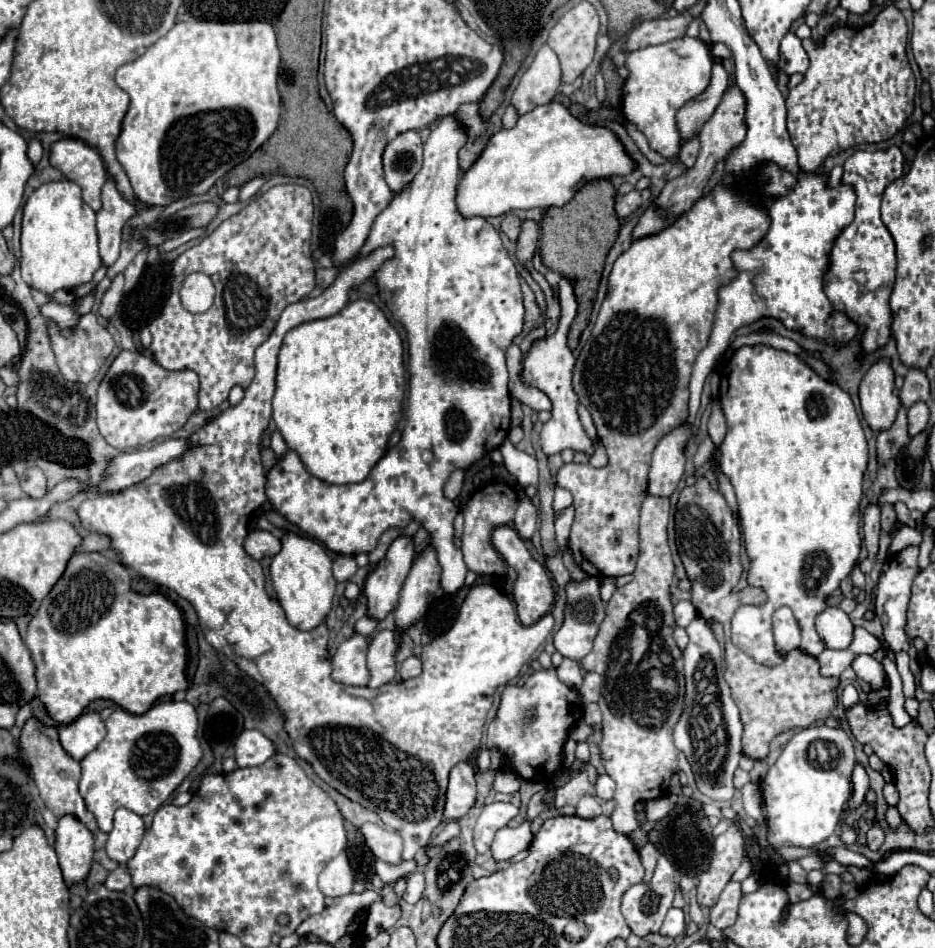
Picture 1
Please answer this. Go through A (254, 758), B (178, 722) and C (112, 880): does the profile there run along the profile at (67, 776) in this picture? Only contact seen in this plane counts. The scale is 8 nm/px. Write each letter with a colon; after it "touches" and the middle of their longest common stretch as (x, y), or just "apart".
A: apart
B: touches (83, 799)
C: apart

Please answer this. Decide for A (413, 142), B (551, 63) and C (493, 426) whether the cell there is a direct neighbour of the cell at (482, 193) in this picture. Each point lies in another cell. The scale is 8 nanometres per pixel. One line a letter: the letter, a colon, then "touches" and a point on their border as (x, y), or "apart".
A: apart
B: touches (536, 106)
C: touches (456, 204)

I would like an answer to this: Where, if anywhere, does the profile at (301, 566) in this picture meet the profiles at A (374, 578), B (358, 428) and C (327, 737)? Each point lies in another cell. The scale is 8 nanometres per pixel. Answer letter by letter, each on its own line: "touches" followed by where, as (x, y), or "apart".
A: apart
B: apart
C: touches (288, 620)

